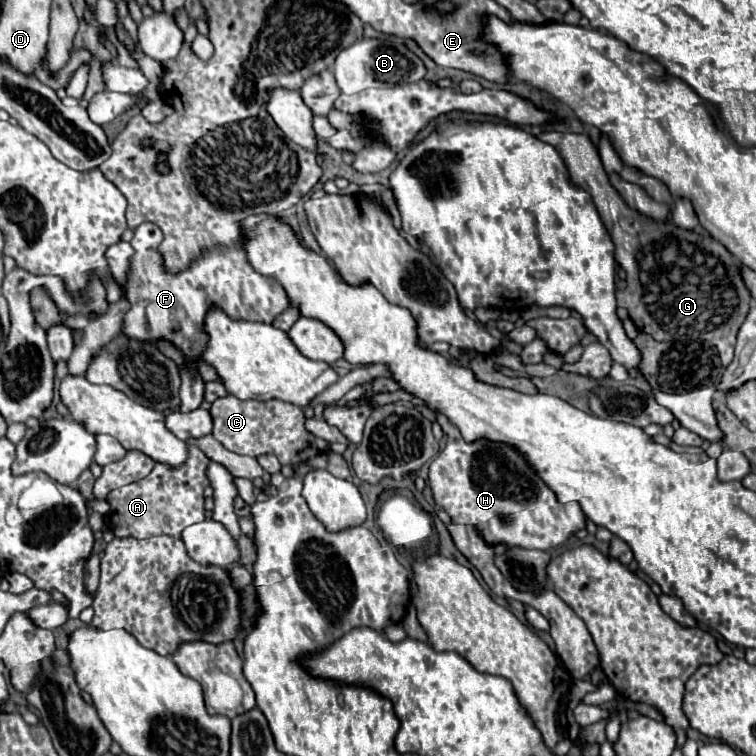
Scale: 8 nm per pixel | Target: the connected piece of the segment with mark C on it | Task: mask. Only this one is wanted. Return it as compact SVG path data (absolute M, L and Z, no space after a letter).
M231 394L217 398L209 414L213 418L213 438L219 440L227 450L243 454L243 456L261 456L261 454L275 454L281 464L295 464L297 462L297 478L303 478L311 468L305 466L303 462L307 458L313 458L317 452L327 452L329 454L329 464L327 470L333 476L339 478L349 478L349 466L343 460L341 454L329 452L329 444L311 432L305 430L303 426L303 410L295 404L287 404L281 400L239 400Z

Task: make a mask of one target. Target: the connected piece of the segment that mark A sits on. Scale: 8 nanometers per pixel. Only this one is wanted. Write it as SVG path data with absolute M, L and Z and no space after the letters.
M193 444L187 448L187 460L179 468L171 468L167 464L155 464L149 476L139 482L115 488L107 494L109 514L105 516L105 524L117 538L151 538L159 534L167 534L171 538L181 538L181 532L195 522L205 520L203 508L203 490L209 484L207 478L209 458Z

